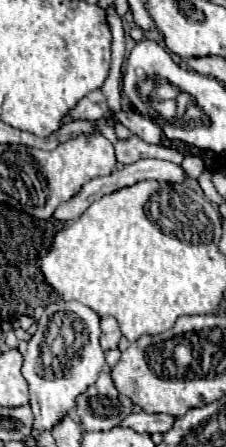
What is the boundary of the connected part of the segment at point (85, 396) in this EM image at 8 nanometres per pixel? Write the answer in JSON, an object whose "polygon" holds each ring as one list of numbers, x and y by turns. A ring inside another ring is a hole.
{"polygon":[[104,369,98,375,98,381,76,397,74,411,80,419,82,431,110,431,132,411,132,401,126,399,124,411,124,401,114,389,110,369]]}

